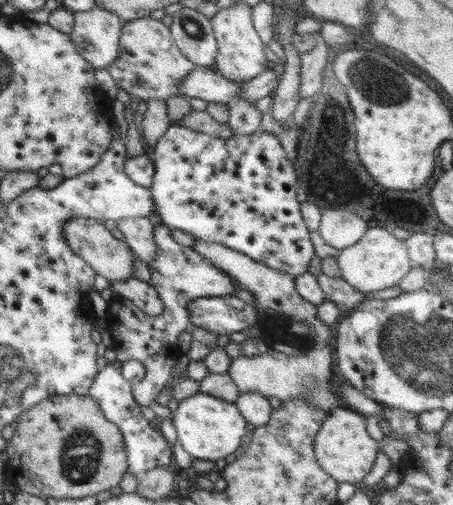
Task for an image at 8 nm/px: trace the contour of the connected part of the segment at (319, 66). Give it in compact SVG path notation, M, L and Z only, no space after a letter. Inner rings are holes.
M320 31L311 34L316 46L309 52L300 52L300 90L299 101L303 98L315 96L322 88L322 76L327 66L328 45L320 35Z

